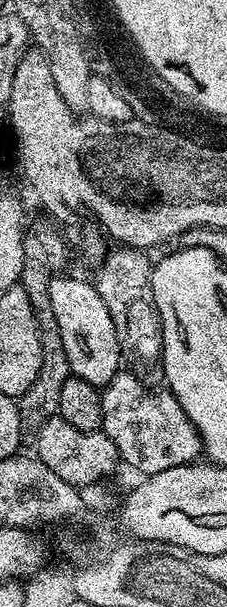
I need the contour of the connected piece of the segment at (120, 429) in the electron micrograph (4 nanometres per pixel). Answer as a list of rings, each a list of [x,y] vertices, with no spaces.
[[[129,369],[119,370],[117,375],[112,377],[112,381],[102,391],[102,430],[105,431],[109,439],[113,441],[118,450],[118,458],[123,464],[126,463],[134,471],[139,471],[139,476],[145,477],[148,475],[155,475],[156,473],[164,473],[164,469],[176,469],[185,463],[193,463],[203,454],[202,438],[198,435],[198,431],[192,425],[192,421],[184,413],[184,409],[180,405],[180,401],[176,401],[176,397],[168,389],[161,389],[162,391],[146,391],[142,395],[142,387],[144,387],[143,380],[137,379],[134,372]]]

